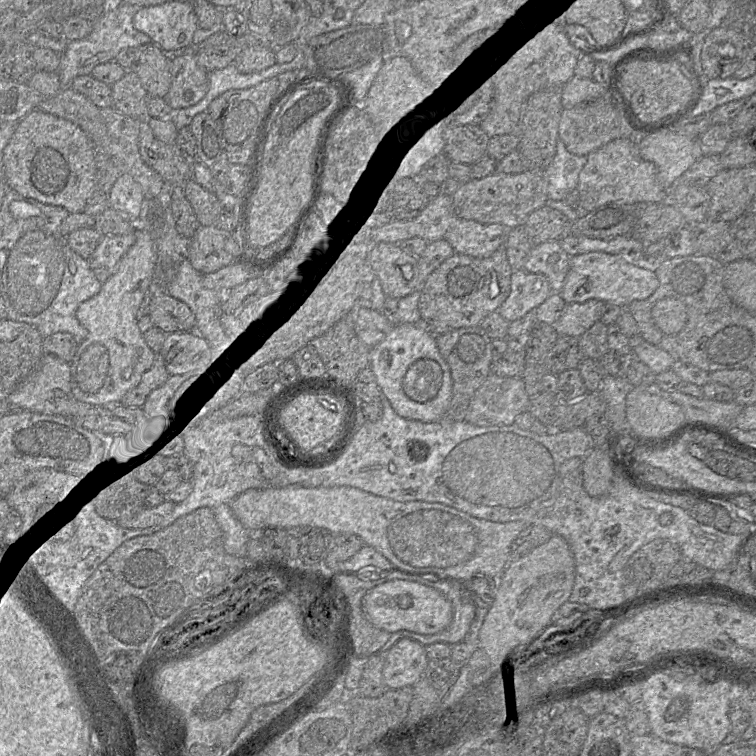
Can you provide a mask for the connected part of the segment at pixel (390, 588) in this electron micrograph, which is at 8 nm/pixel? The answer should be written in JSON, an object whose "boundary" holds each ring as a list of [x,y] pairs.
{"boundary":[[[392,580],[372,588],[363,598],[363,611],[375,627],[389,633],[406,630],[418,634],[437,634],[452,622],[450,601],[434,588],[407,580]]]}

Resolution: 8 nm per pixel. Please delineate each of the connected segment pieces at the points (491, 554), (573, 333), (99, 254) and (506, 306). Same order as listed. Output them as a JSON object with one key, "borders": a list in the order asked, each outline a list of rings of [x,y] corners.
{"borders":[[[[287,486],[283,488],[249,489],[234,498],[230,502],[230,507],[236,518],[251,533],[259,533],[267,528],[290,529],[292,527],[307,526],[325,528],[334,534],[354,534],[357,535],[363,541],[364,545],[369,545],[373,547],[378,552],[380,552],[386,559],[388,559],[394,567],[400,567],[404,569],[407,573],[417,575],[435,574],[438,577],[457,580],[461,581],[462,583],[470,582],[472,581],[471,579],[481,580],[481,578],[485,577],[501,576],[509,562],[512,561],[512,545],[514,541],[516,540],[518,535],[529,526],[525,522],[497,523],[477,519],[464,512],[461,512],[457,509],[440,503],[430,503],[425,501],[398,502],[392,499],[376,496],[358,488],[349,486],[317,488],[307,488],[303,486]]],[[[588,300],[567,304],[561,317],[553,324],[559,336],[580,338],[600,321],[604,302]]],[[[135,231],[119,236],[103,236],[88,259],[96,278],[103,284],[115,272],[120,260],[136,241]]],[[[524,269],[513,271],[510,292],[497,310],[509,323],[535,310],[553,293],[548,279]]]]}

